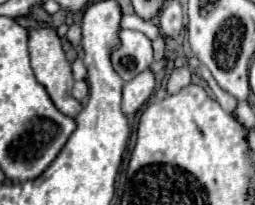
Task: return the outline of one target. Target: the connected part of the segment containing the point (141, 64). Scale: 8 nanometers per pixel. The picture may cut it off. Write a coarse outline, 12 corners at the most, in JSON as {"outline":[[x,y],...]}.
{"outline":[[124,29],[112,69],[130,81],[150,67],[152,41]]}

